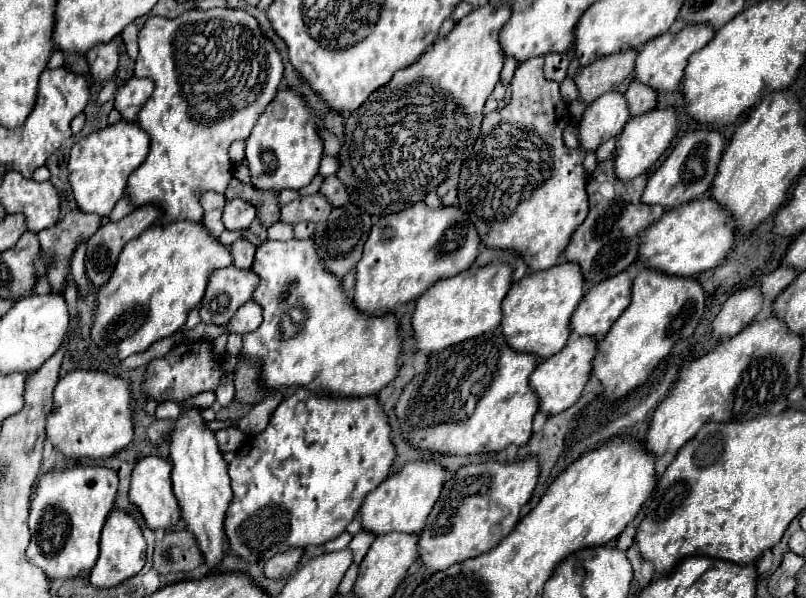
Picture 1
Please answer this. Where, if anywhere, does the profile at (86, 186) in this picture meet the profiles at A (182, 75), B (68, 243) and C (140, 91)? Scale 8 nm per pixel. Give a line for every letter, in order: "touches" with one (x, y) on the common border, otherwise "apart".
A: touches (144, 159)
B: touches (90, 213)
C: touches (129, 121)

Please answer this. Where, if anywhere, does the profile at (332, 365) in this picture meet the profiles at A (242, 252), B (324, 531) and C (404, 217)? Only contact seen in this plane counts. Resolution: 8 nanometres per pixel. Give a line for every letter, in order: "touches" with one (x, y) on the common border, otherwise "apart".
A: touches (253, 258)
B: touches (331, 394)
C: touches (368, 314)

